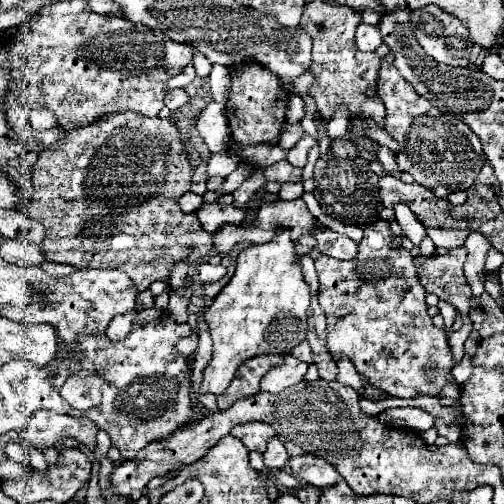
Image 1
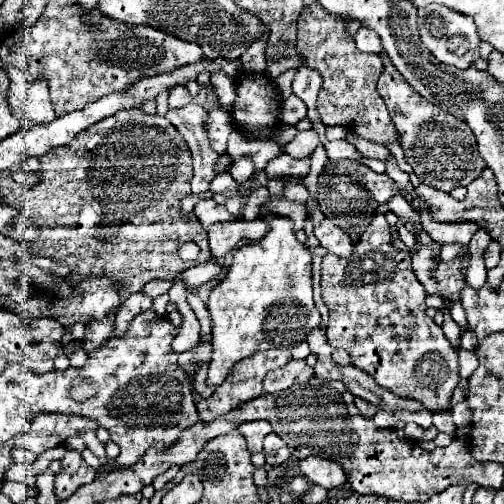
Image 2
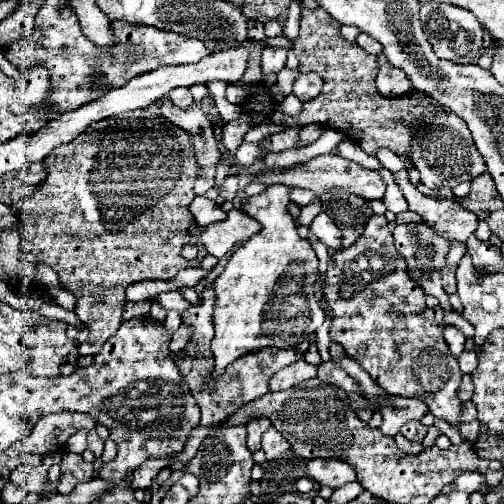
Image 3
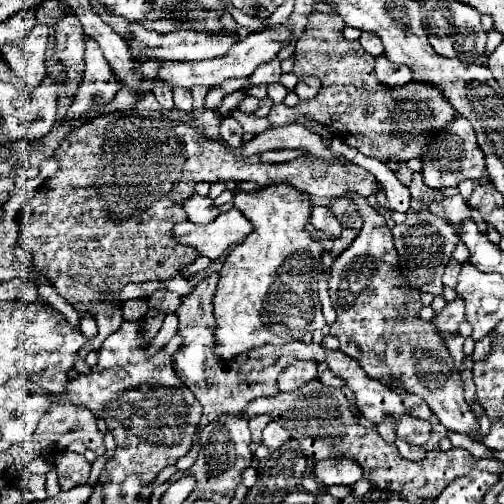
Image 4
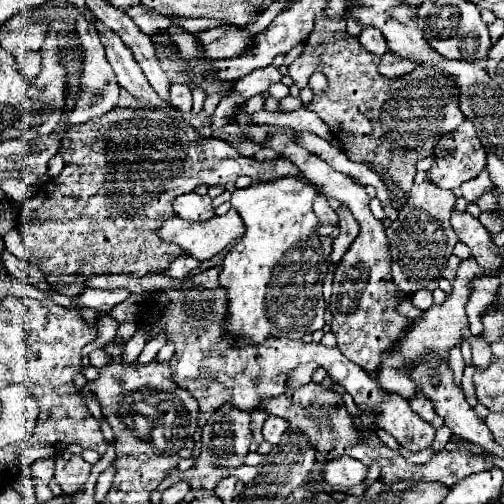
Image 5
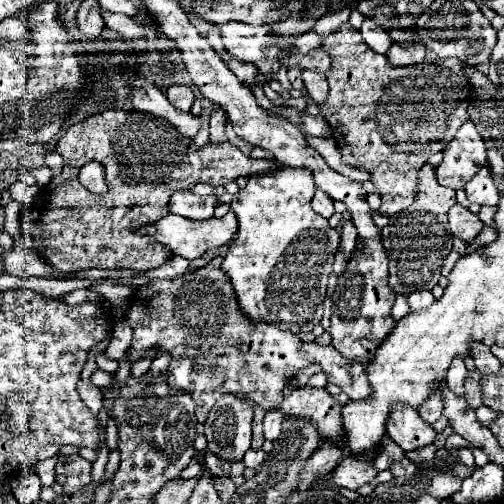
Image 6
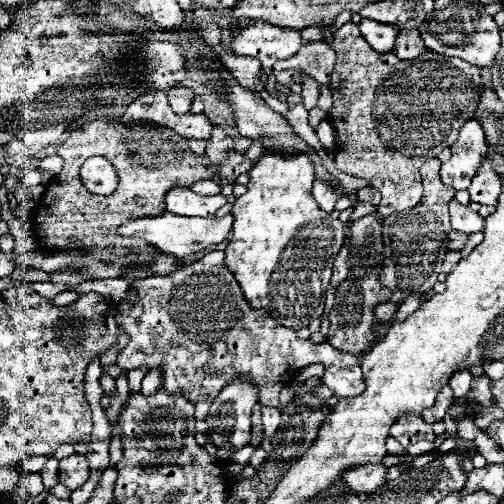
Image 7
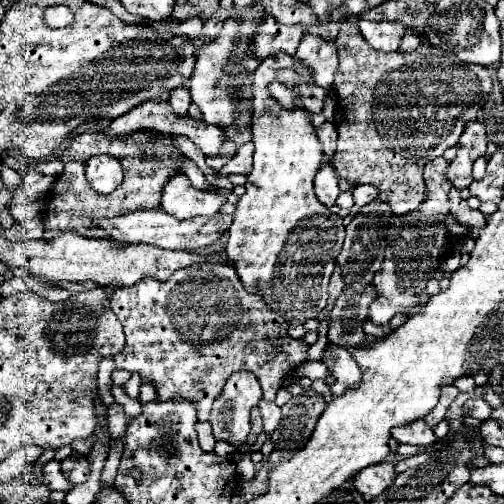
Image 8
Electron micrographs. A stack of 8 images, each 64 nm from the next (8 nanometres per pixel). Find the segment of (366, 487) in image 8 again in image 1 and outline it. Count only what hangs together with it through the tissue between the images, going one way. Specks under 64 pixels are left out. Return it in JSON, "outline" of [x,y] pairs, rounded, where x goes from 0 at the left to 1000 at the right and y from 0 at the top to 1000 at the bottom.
{"outline":[[[603,901],[603,905],[575,909],[575,933],[579,933],[579,944],[591,944],[591,952],[631,968],[647,968],[675,952],[675,940],[667,937],[667,929],[659,929],[659,921],[651,921],[647,913],[635,913],[631,905]]]}

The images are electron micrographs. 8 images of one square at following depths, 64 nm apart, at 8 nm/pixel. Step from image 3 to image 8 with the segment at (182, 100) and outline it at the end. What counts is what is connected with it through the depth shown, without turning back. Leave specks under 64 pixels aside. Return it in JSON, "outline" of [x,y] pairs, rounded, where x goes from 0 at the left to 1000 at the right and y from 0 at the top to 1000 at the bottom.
{"outline":[[[373,163],[345,175],[337,183],[337,194],[333,194],[333,206],[341,210],[341,218],[353,226],[353,230],[365,230],[373,222],[373,210],[377,210],[377,183],[373,183]]]}

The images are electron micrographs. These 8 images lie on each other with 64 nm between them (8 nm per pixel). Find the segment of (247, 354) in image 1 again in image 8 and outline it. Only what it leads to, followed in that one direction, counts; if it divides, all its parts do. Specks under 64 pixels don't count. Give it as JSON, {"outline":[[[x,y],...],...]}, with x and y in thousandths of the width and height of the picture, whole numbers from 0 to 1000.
{"outline":[[[552,107],[548,119],[524,119],[504,143],[500,159],[500,202],[504,202],[504,250],[500,250],[500,282],[504,282],[504,333],[492,345],[488,381],[472,397],[464,417],[464,440],[452,456],[452,516],[464,524],[484,571],[500,583],[520,587],[528,603],[552,619],[575,647],[595,647],[607,635],[631,631],[631,623],[647,611],[651,595],[651,560],[663,540],[667,500],[675,500],[683,480],[683,460],[667,460],[667,444],[683,452],[679,433],[659,425],[655,413],[635,405],[623,389],[623,349],[635,333],[639,317],[639,286],[627,270],[627,254],[615,246],[615,222],[599,214],[567,218],[560,214],[532,183],[528,167],[548,155],[548,139],[583,135],[595,151],[619,155],[615,139],[587,127],[583,115],[567,107]]]}

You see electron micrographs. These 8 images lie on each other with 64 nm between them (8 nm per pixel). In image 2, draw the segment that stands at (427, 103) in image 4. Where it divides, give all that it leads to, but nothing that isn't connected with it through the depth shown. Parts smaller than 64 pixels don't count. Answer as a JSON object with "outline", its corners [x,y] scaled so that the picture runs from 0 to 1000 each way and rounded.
{"outline":[[[627,4],[607,12],[591,40],[591,91],[603,103],[607,131],[631,139],[639,151],[631,222],[647,250],[683,246],[687,254],[694,254],[698,266],[714,266],[726,278],[758,286],[790,278],[766,206],[754,198],[746,175],[760,139],[758,119],[750,107],[710,103],[702,71],[687,63],[687,40],[675,40],[675,32],[643,24],[643,16],[635,16],[635,8]]]}

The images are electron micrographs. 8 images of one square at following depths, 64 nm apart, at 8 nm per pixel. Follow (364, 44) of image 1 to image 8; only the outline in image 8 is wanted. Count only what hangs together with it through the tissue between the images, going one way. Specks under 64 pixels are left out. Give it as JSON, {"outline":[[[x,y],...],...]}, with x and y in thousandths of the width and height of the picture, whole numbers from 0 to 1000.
{"outline":[[[722,36],[710,44],[718,71],[726,83],[746,95],[750,103],[786,103],[802,67],[802,52],[782,44],[782,48],[738,48]]]}

